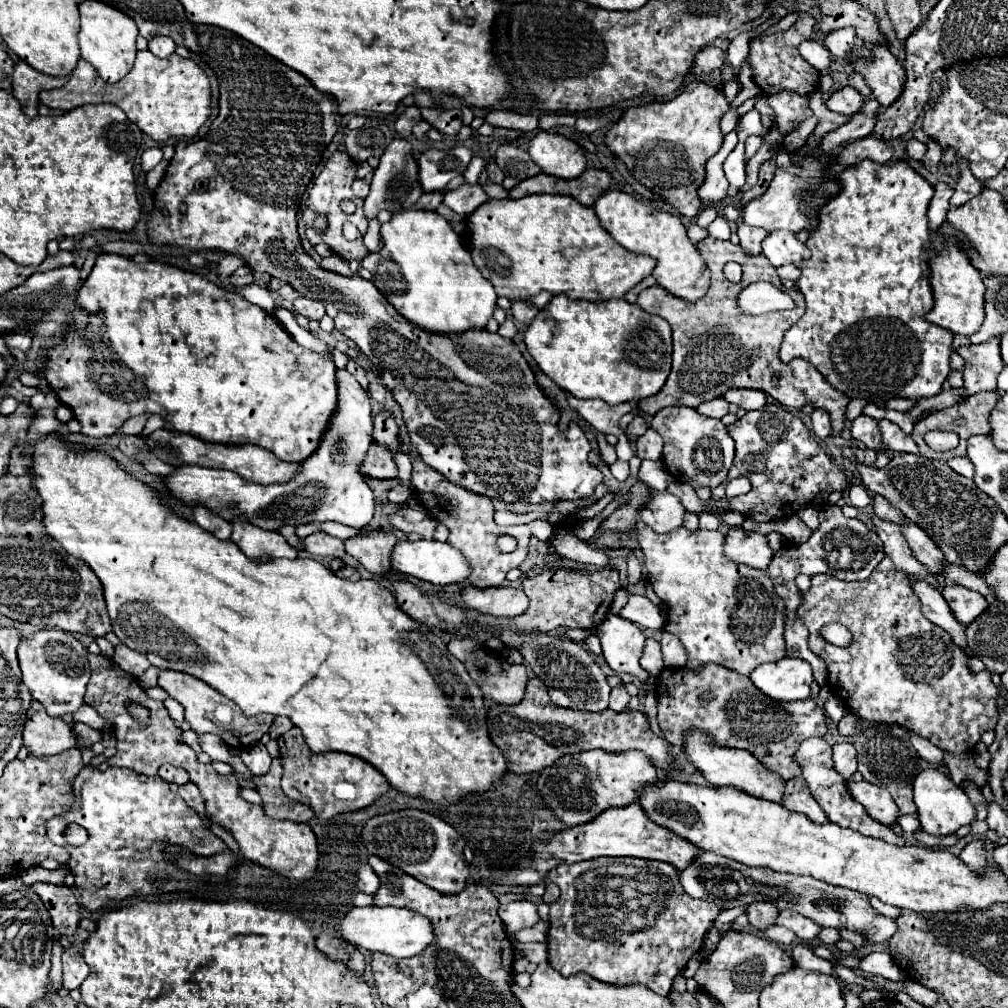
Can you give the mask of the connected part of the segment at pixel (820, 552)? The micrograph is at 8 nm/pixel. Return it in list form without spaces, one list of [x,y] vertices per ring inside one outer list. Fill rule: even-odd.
[[[825,504],[819,510],[819,528],[811,534],[811,538],[805,544],[787,546],[787,548],[779,550],[775,554],[775,558],[771,560],[771,566],[767,568],[767,574],[773,580],[775,594],[779,594],[779,598],[783,598],[783,602],[787,606],[787,614],[789,614],[789,620],[785,624],[787,656],[795,656],[795,658],[807,660],[811,664],[811,668],[813,668],[813,676],[815,676],[819,686],[823,686],[827,682],[827,666],[825,666],[821,656],[811,652],[811,648],[807,644],[809,632],[801,624],[801,620],[797,618],[797,606],[801,605],[801,593],[795,586],[795,576],[797,574],[819,574],[819,572],[825,572],[825,574],[831,574],[831,576],[835,576],[839,580],[847,580],[847,582],[865,580],[867,576],[871,576],[871,572],[875,570],[875,566],[883,558],[885,558],[883,544],[879,542],[879,536],[875,534],[875,530],[871,530],[865,522],[861,522],[857,518],[845,518],[839,506]]]

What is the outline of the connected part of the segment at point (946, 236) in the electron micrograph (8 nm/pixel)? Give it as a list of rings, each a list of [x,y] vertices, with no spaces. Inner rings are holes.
[[[941,226],[939,234],[931,236],[931,246],[933,250],[937,250],[937,256],[931,258],[931,286],[935,294],[935,306],[931,312],[925,314],[925,318],[931,324],[951,330],[953,334],[971,336],[981,328],[985,318],[983,312],[985,284],[981,280],[979,270],[969,262],[967,254],[963,254],[955,244],[953,234],[955,230],[951,230],[951,226]]]

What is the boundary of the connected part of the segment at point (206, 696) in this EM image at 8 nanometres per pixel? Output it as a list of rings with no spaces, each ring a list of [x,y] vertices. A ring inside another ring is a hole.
[[[161,670],[159,672],[159,678],[157,678],[157,684],[173,698],[177,700],[183,708],[185,708],[185,720],[191,724],[191,728],[197,732],[197,734],[217,734],[225,740],[225,744],[233,746],[233,748],[245,748],[249,744],[253,744],[255,740],[239,740],[241,736],[247,736],[247,734],[265,734],[269,732],[271,724],[273,724],[273,716],[271,714],[259,714],[255,718],[247,718],[239,706],[235,706],[235,702],[229,702],[229,698],[223,698],[215,688],[203,684],[203,680],[195,678],[195,676],[189,676],[189,674],[183,674],[183,672],[175,672],[175,670]]]

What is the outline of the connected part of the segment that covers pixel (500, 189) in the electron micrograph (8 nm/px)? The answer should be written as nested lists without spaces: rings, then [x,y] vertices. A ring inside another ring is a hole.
[[[485,180],[481,184],[483,184],[483,190],[485,190],[489,198],[503,199],[508,197],[509,191],[500,184],[485,182]]]

